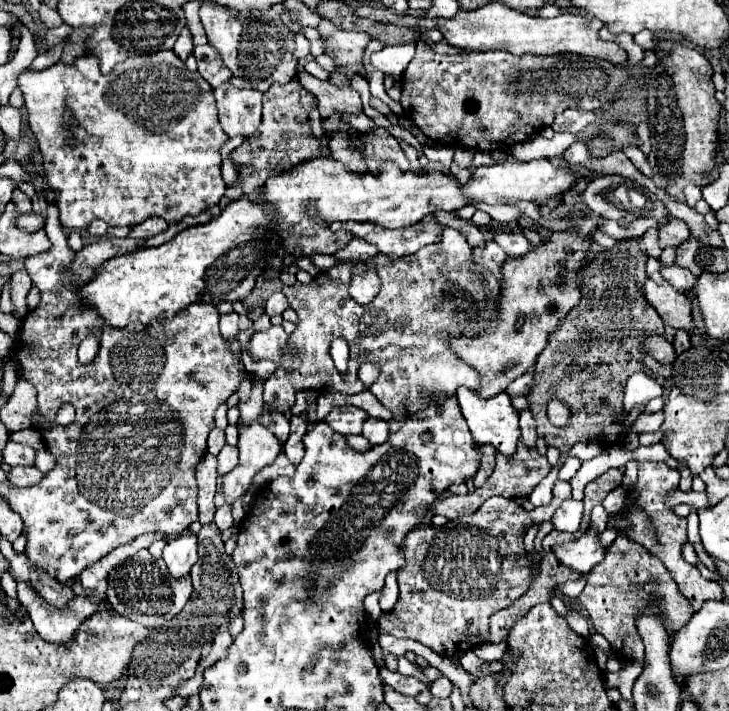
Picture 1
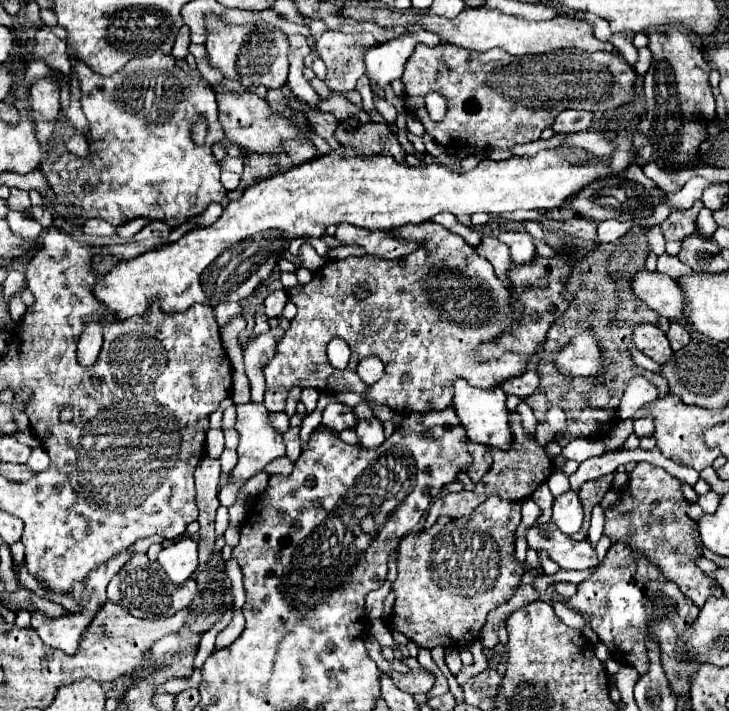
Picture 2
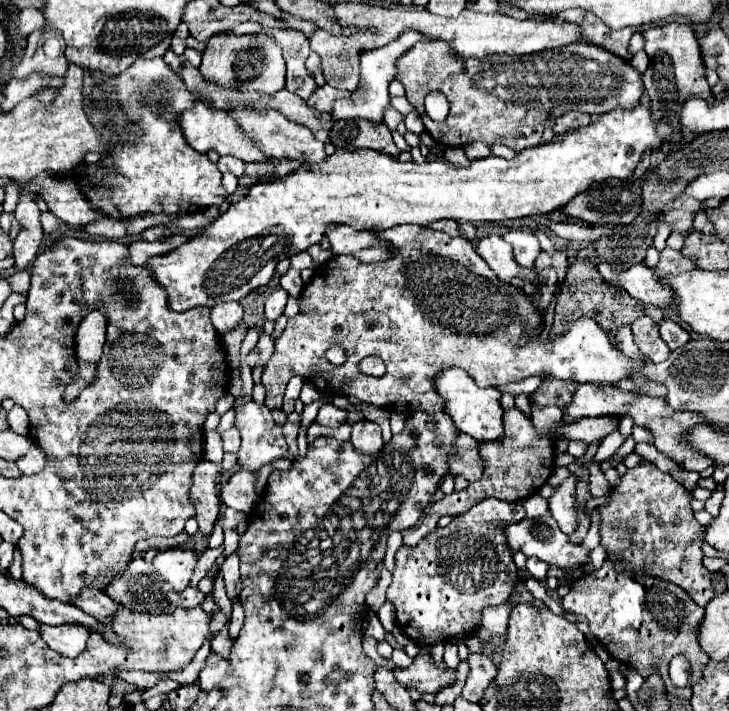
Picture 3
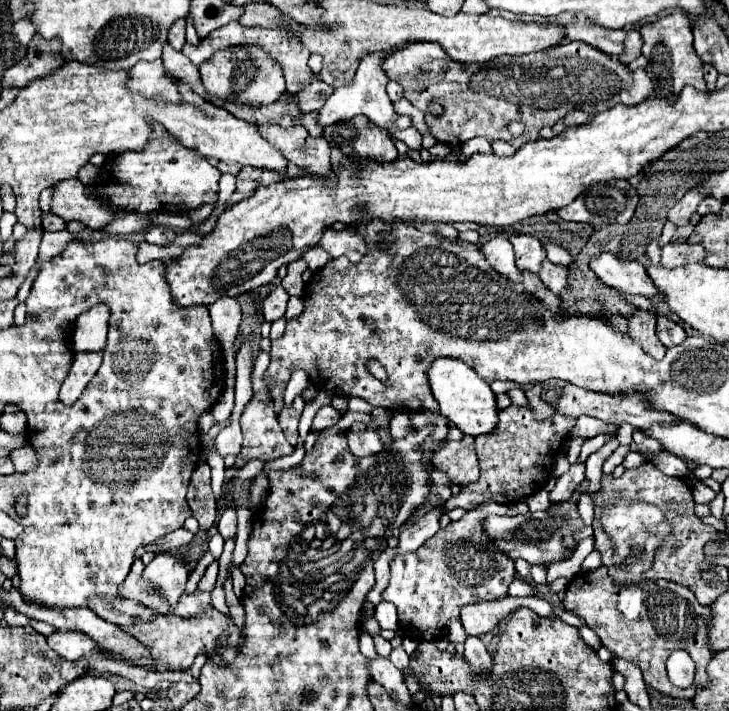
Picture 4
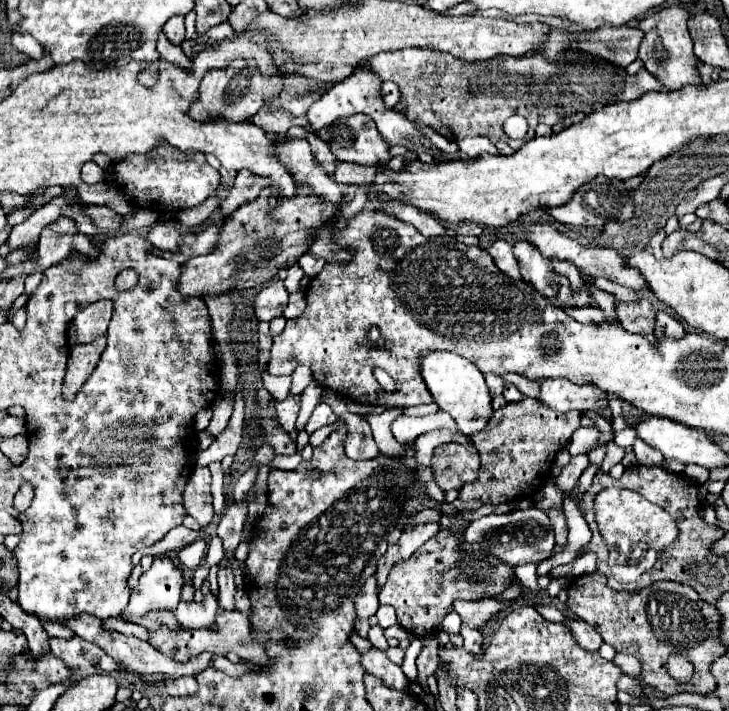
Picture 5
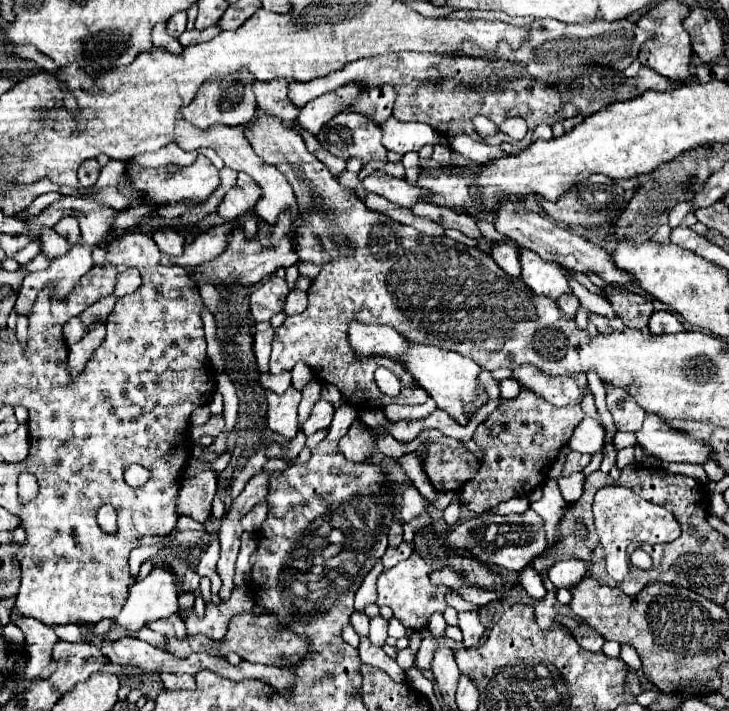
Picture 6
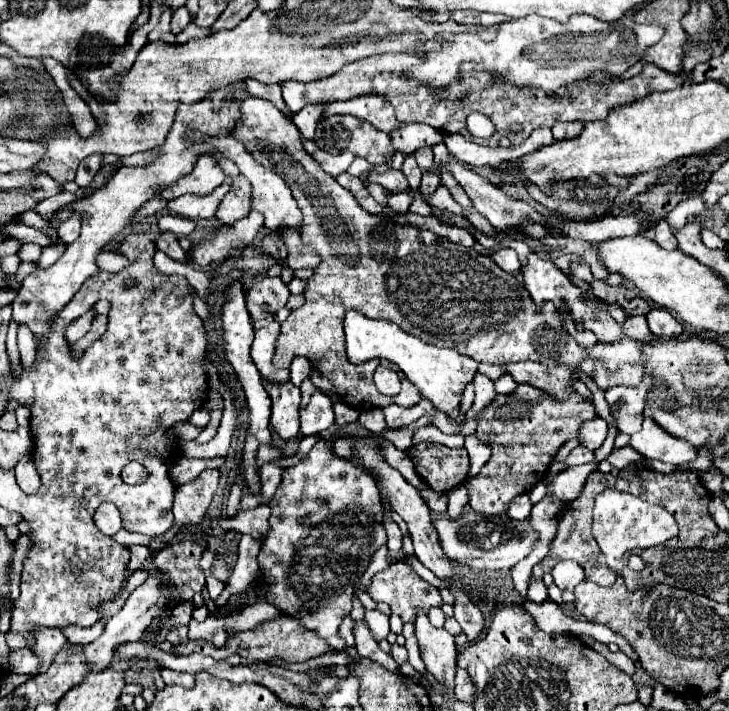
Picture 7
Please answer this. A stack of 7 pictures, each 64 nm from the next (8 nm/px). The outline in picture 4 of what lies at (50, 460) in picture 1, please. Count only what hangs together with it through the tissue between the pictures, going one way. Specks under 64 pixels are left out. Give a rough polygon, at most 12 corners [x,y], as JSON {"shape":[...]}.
{"shape":[[32,446],[12,452],[16,472],[30,472],[38,464]]}

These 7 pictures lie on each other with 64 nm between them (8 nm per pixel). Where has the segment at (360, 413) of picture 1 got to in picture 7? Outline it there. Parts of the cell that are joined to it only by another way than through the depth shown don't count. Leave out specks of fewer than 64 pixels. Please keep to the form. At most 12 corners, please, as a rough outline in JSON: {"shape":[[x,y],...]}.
{"shape":[[316,392],[300,410],[300,432],[320,434],[334,424],[332,400]]}

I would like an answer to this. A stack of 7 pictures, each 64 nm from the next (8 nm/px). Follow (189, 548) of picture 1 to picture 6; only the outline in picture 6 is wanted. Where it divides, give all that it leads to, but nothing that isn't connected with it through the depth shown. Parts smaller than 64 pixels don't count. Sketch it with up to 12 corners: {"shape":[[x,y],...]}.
{"shape":[[160,562],[130,588],[110,640],[178,612],[176,576]]}

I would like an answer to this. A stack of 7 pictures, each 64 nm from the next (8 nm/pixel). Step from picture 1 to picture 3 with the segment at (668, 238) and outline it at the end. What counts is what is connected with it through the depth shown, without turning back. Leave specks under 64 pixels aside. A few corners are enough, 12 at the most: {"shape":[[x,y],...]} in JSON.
{"shape":[[690,198],[664,214],[672,232],[688,234],[701,202]]}

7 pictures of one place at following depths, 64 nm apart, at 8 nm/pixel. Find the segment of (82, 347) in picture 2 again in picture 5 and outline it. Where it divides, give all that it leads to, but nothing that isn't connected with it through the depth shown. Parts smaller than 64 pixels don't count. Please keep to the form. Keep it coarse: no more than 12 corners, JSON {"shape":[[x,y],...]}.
{"shape":[[100,300],[73,319],[76,342],[107,333],[112,300]]}

